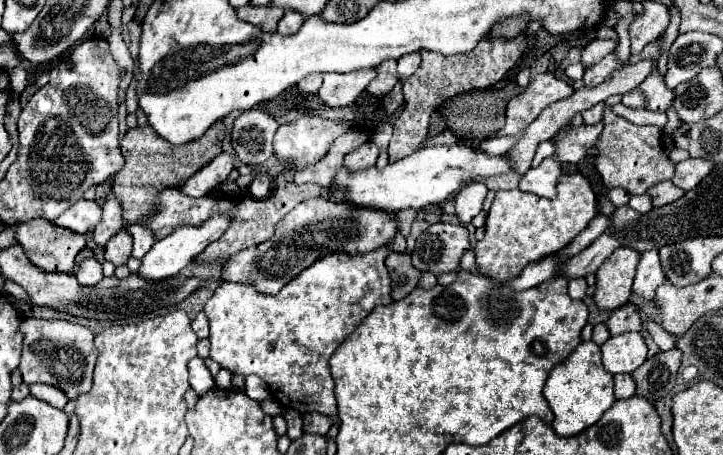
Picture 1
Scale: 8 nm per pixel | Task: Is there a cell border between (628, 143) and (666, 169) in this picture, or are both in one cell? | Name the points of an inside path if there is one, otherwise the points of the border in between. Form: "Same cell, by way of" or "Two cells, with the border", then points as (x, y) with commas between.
Same cell, by way of (660, 159)

